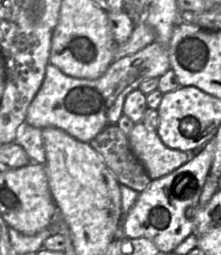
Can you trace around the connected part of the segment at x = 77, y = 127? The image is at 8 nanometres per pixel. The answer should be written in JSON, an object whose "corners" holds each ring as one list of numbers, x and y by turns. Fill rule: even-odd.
{"corners":[[153,42,137,53,114,59,107,70,97,79,75,78,64,74,51,63,46,66,44,80,27,109,25,123,43,129,56,127,64,130,82,142,90,142,101,130,109,125,116,125,123,114,125,98,148,78,159,78,171,69,168,47]]}

